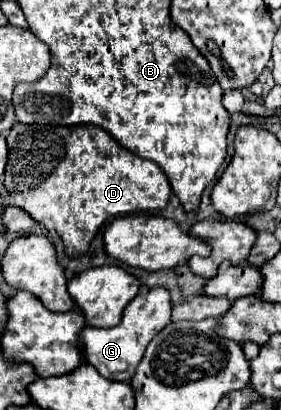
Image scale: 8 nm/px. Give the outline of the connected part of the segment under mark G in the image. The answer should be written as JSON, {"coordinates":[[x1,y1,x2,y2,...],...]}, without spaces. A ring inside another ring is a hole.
{"coordinates":[[163,287,149,289,145,295,137,295,123,311,123,319,119,325,111,329,97,329,97,327,83,327,81,329,81,345,85,361,91,363,103,377,111,381,123,381,127,383,133,377,133,371,137,363,141,361,141,355,145,353,145,343,165,327,165,323,171,321,171,301,169,293]]}

